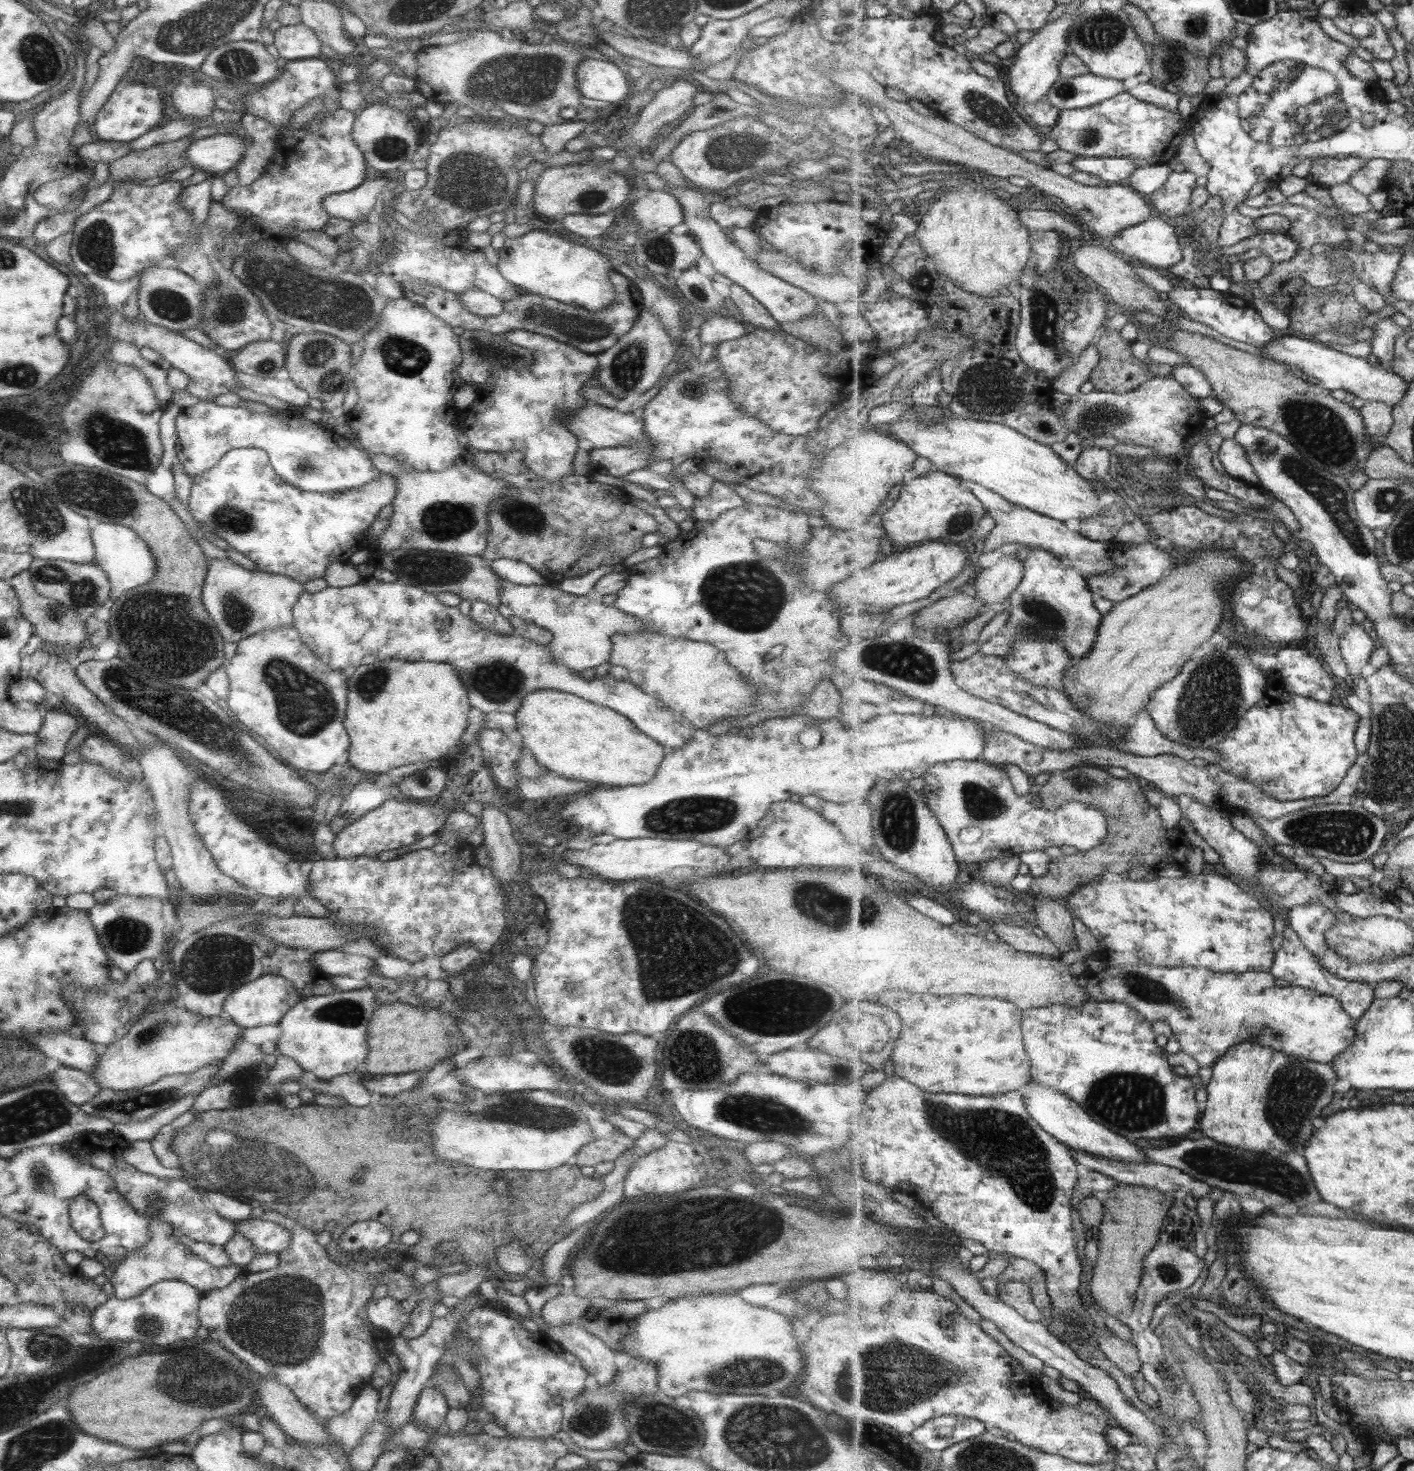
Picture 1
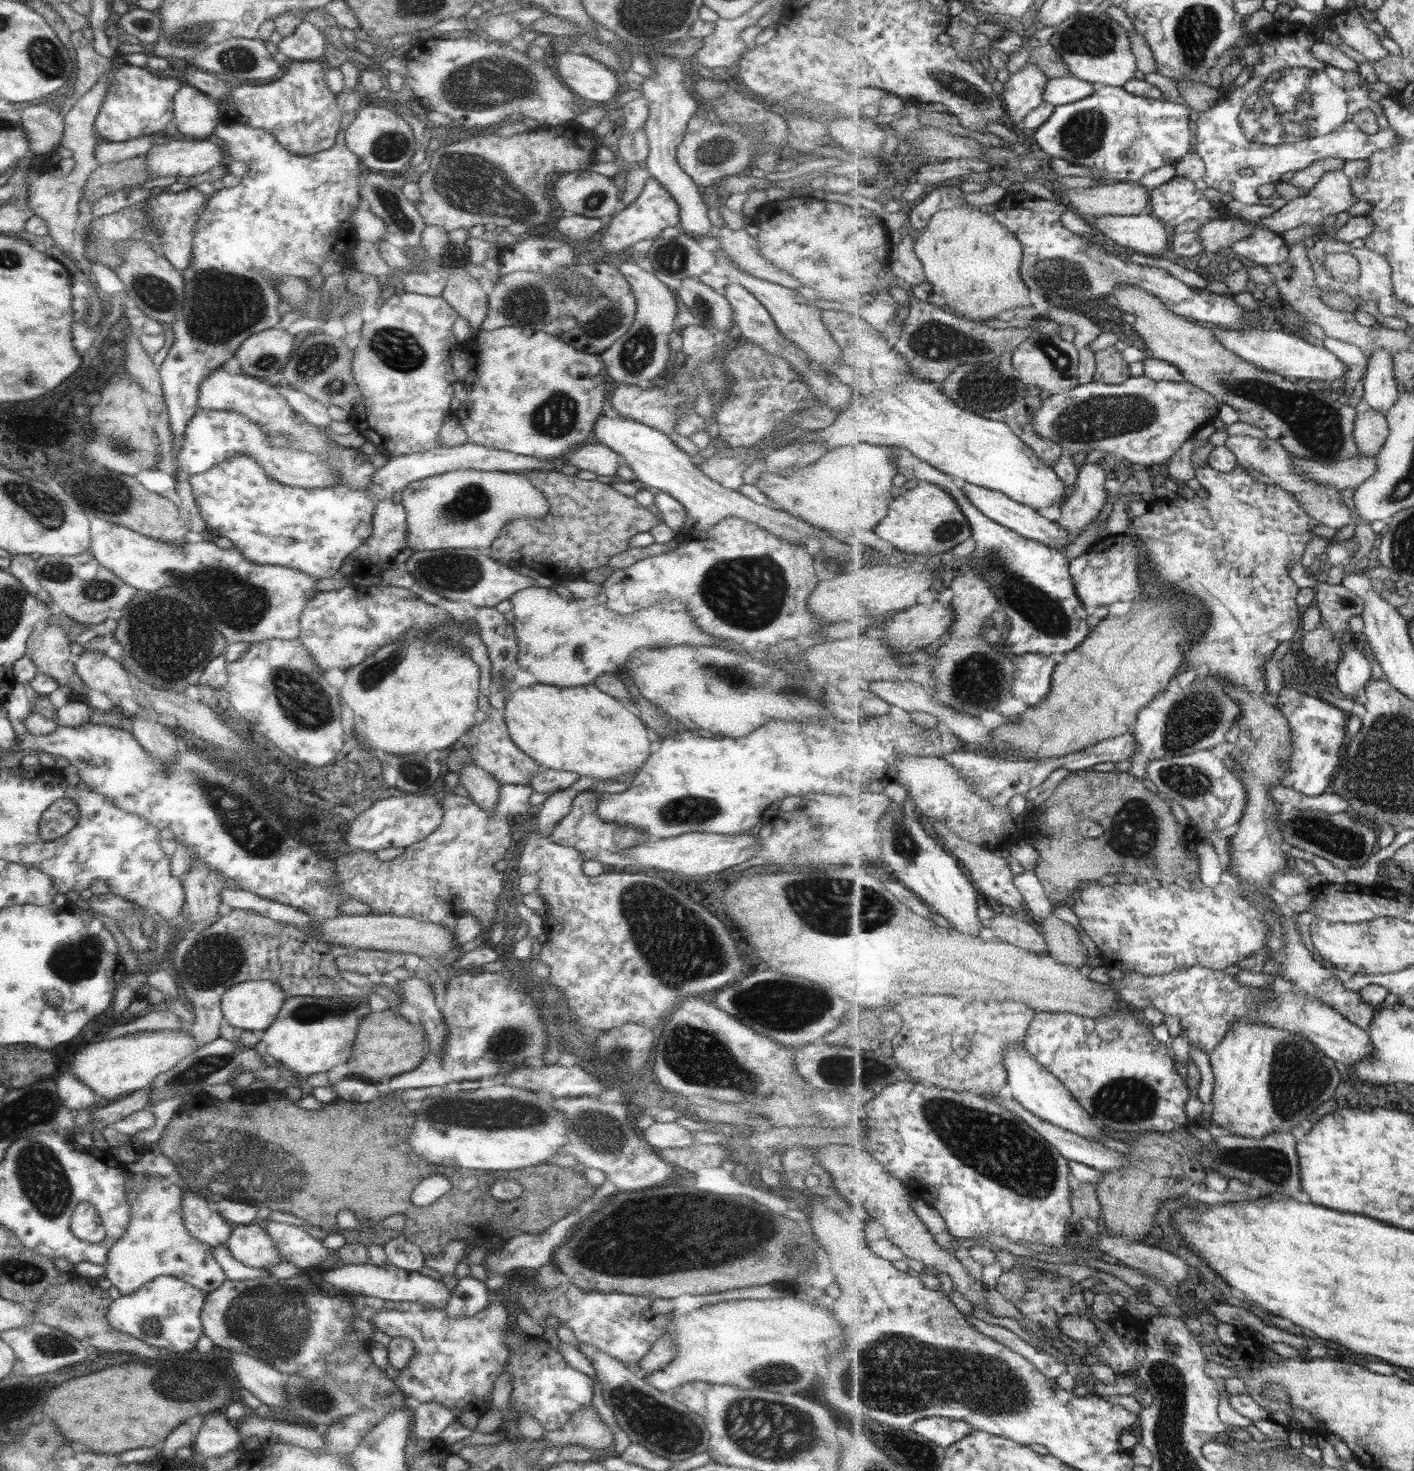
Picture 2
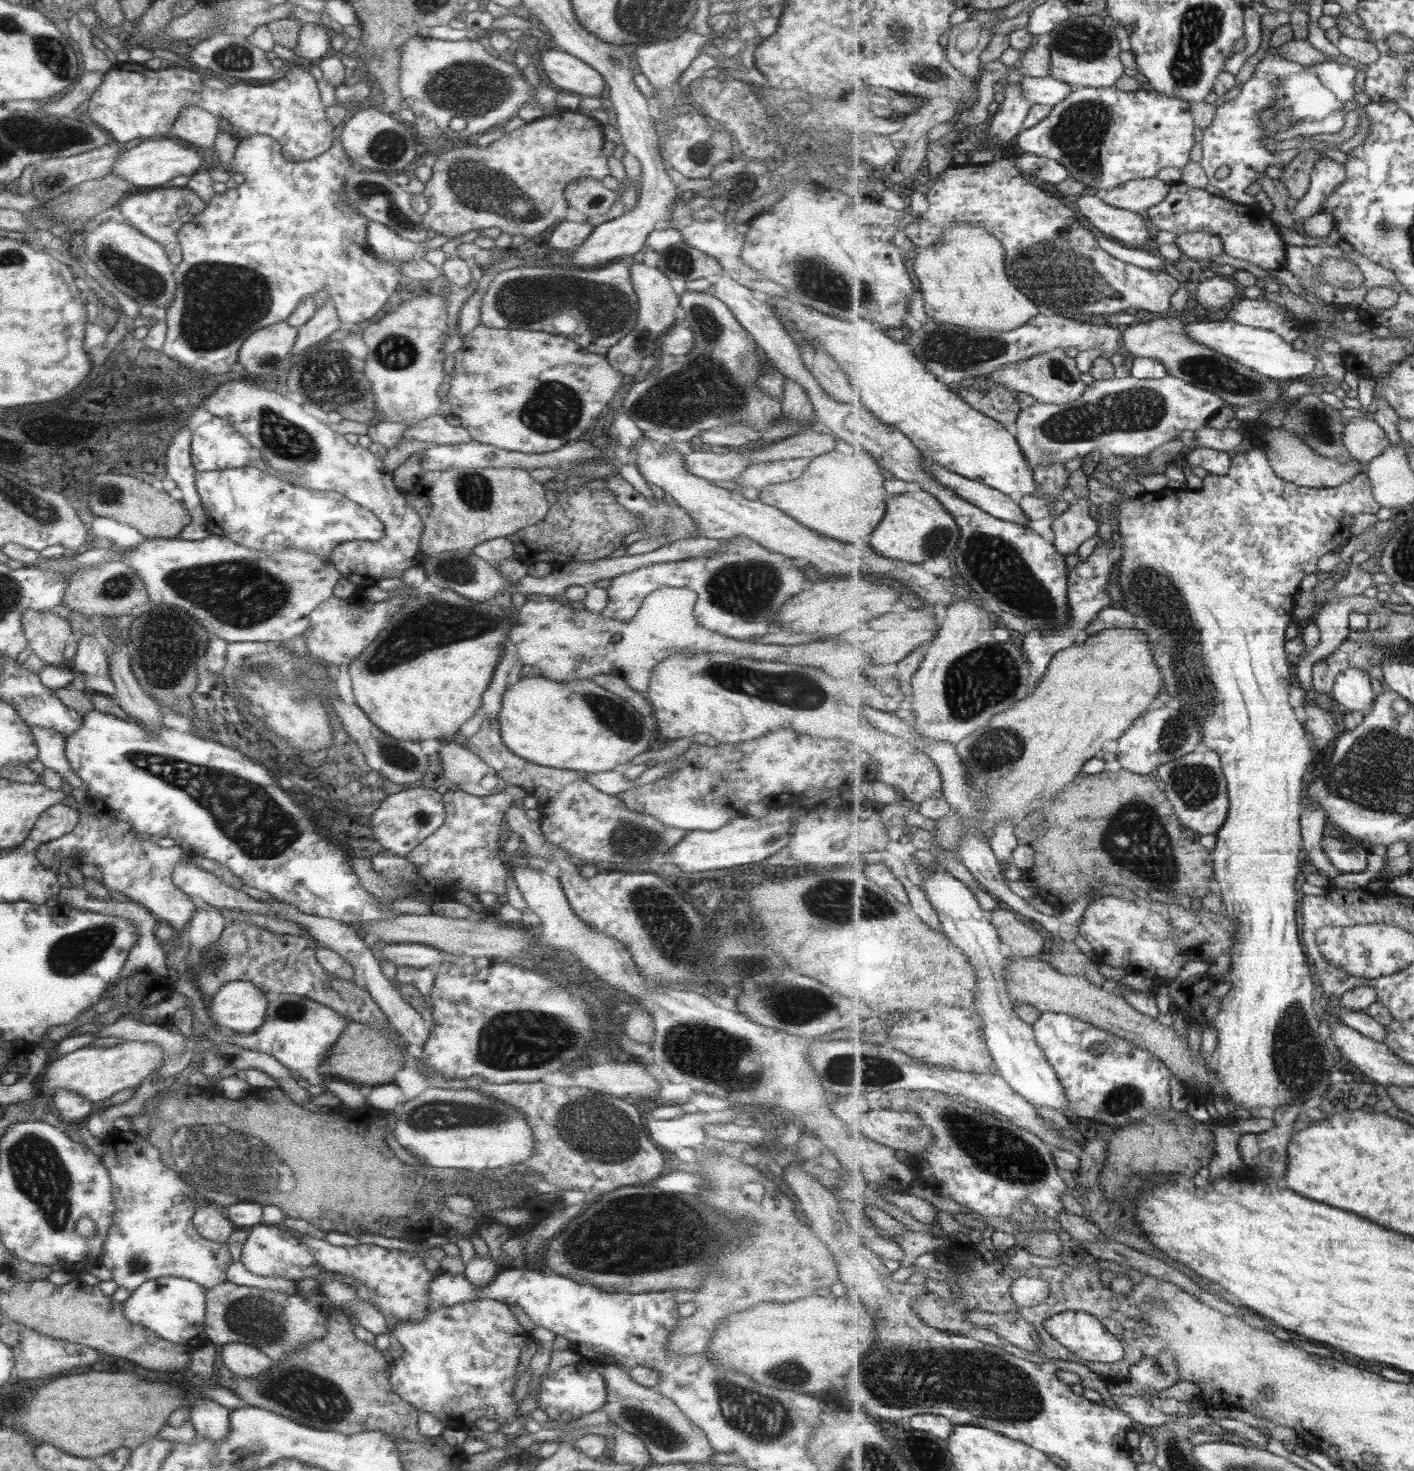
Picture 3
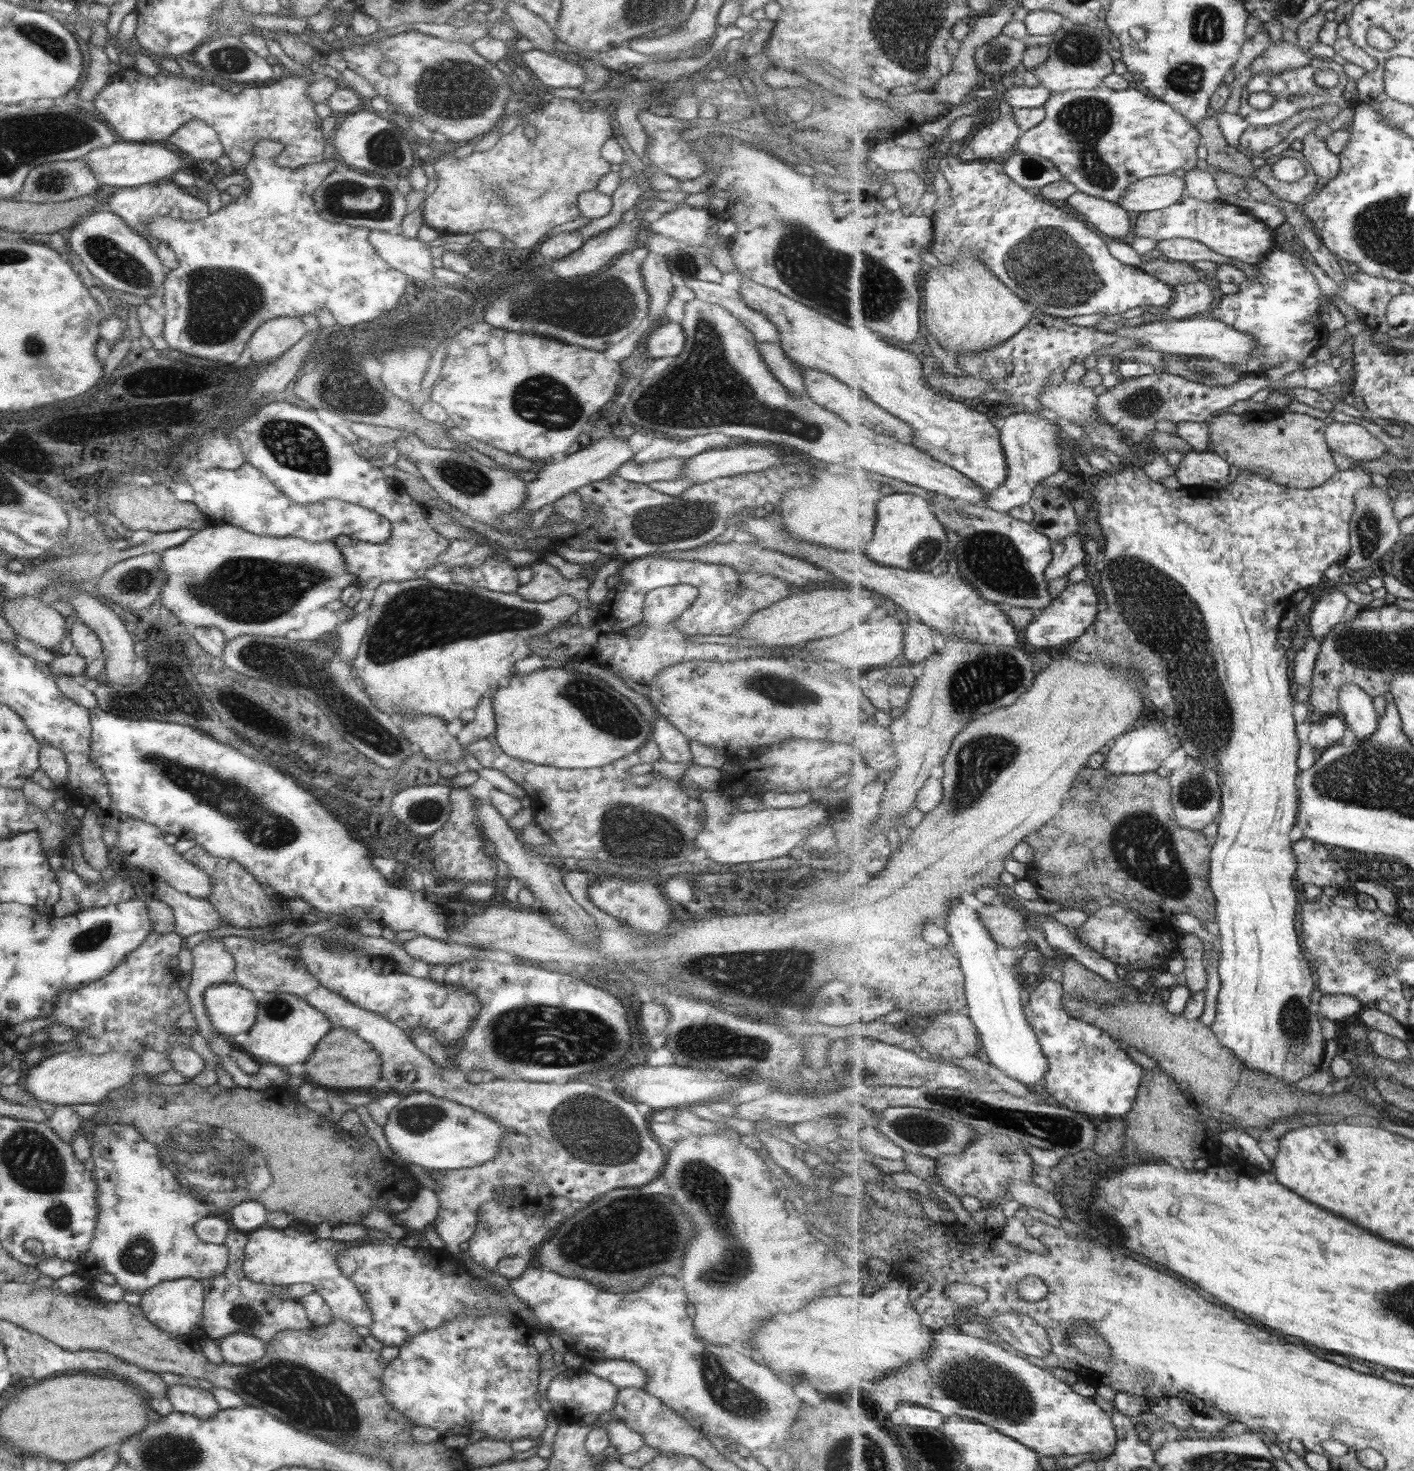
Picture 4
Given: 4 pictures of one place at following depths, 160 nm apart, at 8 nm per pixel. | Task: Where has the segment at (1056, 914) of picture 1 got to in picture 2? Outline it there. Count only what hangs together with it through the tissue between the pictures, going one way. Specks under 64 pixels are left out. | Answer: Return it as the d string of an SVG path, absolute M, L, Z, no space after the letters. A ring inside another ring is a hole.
M1051 914L1051 917L1037 924L1048 943L1047 954L1066 966L1086 970L1085 965L1089 962L1087 946L1081 942L1079 932L1069 922L1063 922Z

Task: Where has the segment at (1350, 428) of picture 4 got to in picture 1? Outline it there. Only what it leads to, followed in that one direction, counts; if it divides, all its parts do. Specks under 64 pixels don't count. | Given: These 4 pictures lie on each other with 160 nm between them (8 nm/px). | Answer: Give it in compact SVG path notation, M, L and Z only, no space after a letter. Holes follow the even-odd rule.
M1379 401L1366 402L1360 408L1360 413L1365 420L1369 441L1383 444L1383 440L1387 438L1395 426L1393 406Z

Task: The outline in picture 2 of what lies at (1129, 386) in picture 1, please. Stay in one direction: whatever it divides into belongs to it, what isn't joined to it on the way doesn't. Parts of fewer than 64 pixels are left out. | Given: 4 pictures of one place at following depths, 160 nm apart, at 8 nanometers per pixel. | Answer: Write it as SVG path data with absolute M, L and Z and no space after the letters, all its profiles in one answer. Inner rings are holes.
M1117 345L1109 346L1106 349L1097 351L1095 354L1096 370L1093 380L1104 383L1125 382L1131 377L1128 363L1123 360L1120 351L1117 351Z

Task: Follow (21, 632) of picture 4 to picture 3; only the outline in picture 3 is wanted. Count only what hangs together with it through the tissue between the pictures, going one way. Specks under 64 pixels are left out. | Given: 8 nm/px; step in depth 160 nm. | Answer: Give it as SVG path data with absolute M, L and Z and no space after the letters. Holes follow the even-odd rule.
M25 609L21 613L20 627L26 638L26 648L36 654L45 665L65 667L67 660L62 656L63 648L71 640L70 624L51 612L35 612Z

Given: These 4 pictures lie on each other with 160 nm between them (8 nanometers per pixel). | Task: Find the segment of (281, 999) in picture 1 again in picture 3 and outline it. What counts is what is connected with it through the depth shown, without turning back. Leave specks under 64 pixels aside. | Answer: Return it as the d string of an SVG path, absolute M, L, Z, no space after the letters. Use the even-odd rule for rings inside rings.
M232 981L220 986L207 1003L217 1028L246 1035L261 1026L267 998L268 994L249 982Z

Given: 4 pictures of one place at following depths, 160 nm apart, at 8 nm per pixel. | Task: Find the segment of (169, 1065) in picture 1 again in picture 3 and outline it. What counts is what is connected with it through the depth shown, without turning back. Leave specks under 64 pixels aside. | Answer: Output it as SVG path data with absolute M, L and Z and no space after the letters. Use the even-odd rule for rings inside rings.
M122 1041L109 1048L83 1047L69 1054L48 1060L41 1072L41 1093L48 1098L56 1090L68 1090L86 1098L91 1103L113 1096L123 1088L131 1088L147 1080L153 1069L161 1066L159 1046L151 1042Z

